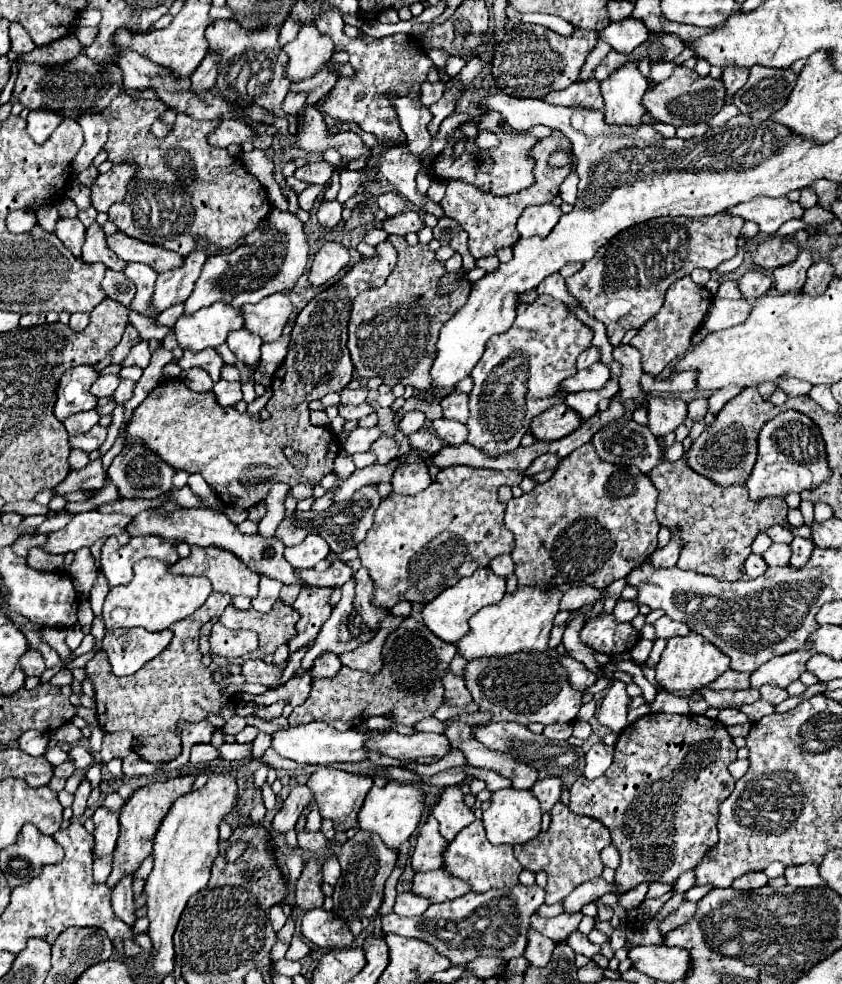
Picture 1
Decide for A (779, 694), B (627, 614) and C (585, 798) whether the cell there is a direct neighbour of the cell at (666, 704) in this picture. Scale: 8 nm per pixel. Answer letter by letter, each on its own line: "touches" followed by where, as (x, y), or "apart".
A: apart
B: apart
C: touches (670, 713)

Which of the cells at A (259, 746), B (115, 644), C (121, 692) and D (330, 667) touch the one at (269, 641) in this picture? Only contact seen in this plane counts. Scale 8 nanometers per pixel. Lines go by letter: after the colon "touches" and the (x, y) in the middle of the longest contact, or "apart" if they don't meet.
A: apart
B: apart
C: touches (224, 609)
D: apart

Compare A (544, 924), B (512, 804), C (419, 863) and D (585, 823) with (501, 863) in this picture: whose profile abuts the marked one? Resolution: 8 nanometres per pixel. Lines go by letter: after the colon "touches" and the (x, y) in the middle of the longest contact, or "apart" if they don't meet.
A: apart
B: touches (488, 838)
C: touches (443, 855)
D: touches (517, 859)

